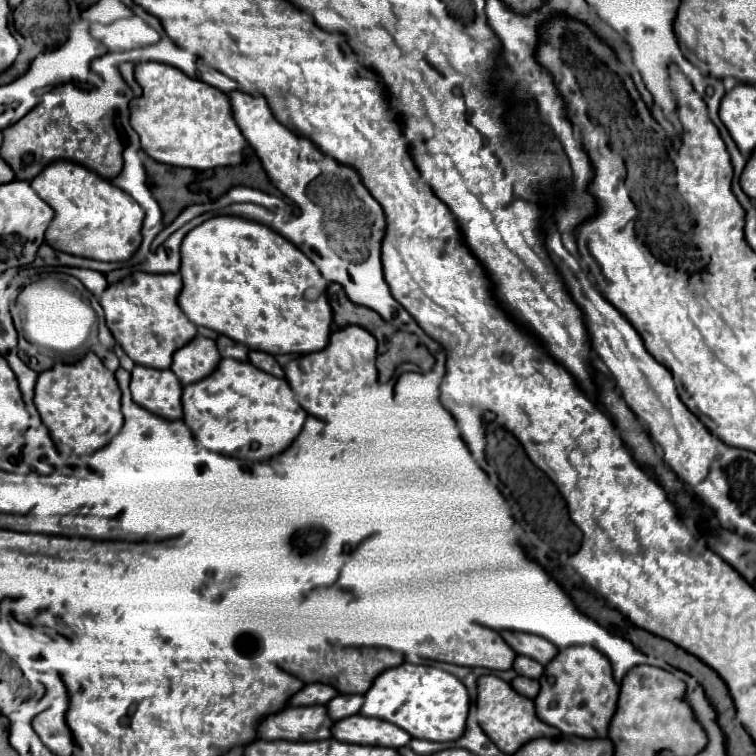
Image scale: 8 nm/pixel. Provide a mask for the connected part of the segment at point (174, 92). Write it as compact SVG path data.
M139 63L135 77L143 87L143 95L129 105L131 127L137 131L141 147L151 159L197 171L241 163L247 141L233 121L231 103L223 91L191 79L165 63Z

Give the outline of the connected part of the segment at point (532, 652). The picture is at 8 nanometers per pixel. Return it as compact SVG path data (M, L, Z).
M501 631L501 637L515 649L517 655L533 657L541 665L547 665L559 653L559 649L551 641L545 641L543 637L537 637L537 635L531 635L531 633Z

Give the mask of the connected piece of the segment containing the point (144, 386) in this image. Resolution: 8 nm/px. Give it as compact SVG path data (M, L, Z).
M135 365L131 371L131 397L143 409L163 419L181 419L181 383L173 371Z

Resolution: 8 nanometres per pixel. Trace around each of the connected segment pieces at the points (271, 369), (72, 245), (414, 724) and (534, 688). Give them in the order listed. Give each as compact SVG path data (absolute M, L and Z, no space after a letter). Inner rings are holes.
M249 351L249 361L253 365L257 365L257 369L275 375L275 377L283 377L283 369L279 367L279 363L269 355L269 353L261 353L261 351Z
M53 161L33 181L35 193L51 205L55 217L45 233L47 245L57 251L97 261L127 261L141 245L143 209L111 181L71 161Z
M403 663L387 669L381 677L377 677L377 681L373 681L371 689L365 693L365 703L359 713L403 727L415 739L445 743L457 741L457 737L465 733L469 695L463 683L443 669Z
M515 677L511 685L513 685L513 689L517 689L517 693L521 693L523 697L535 699L535 695L539 693L539 683L533 681L533 679L527 679L527 677Z

